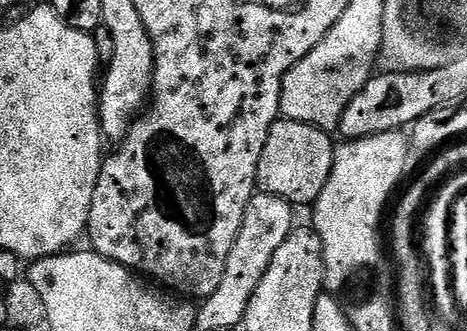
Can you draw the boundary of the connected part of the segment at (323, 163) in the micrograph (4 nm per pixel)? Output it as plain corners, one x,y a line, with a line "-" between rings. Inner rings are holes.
287,119
275,121
266,135
262,159
258,159
257,186
293,206
311,206
318,195
322,195
322,187
326,187
326,179
330,179
334,163
334,141
328,137
331,136
325,130
313,125

